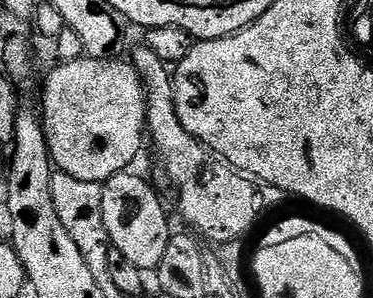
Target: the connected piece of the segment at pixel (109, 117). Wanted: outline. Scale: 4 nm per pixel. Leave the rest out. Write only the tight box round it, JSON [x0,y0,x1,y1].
[39,56,147,184]

